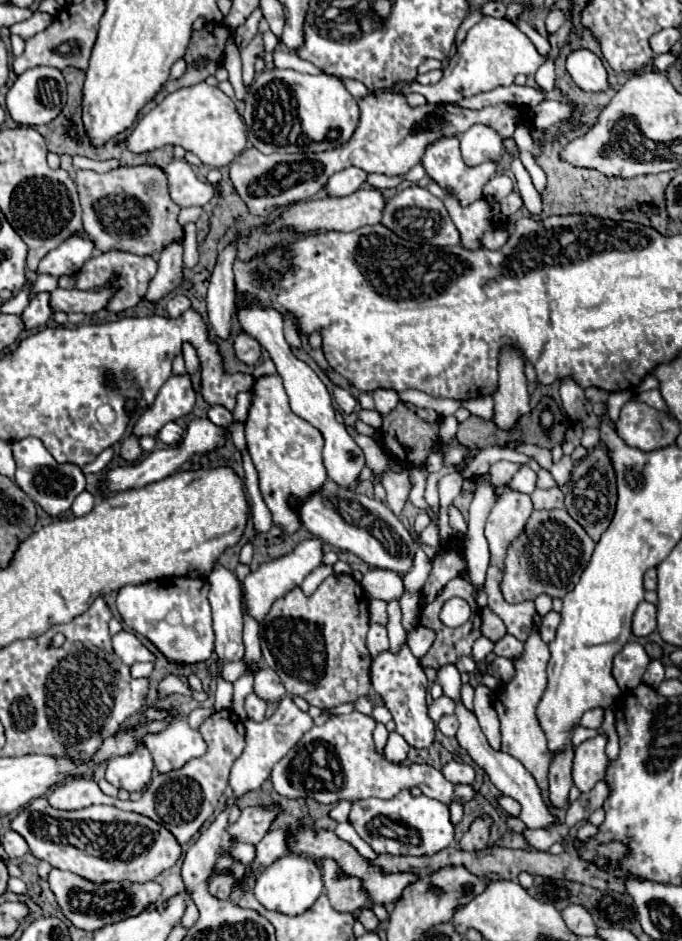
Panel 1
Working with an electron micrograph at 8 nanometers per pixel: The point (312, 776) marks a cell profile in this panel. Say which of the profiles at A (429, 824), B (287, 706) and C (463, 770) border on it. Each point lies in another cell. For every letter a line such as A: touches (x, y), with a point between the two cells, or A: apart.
A: touches (381, 798)
B: touches (289, 750)
C: touches (453, 783)

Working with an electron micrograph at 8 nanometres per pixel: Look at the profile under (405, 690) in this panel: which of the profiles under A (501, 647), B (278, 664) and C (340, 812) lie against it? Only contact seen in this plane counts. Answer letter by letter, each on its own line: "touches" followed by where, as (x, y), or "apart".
A: apart
B: touches (369, 674)
C: apart

